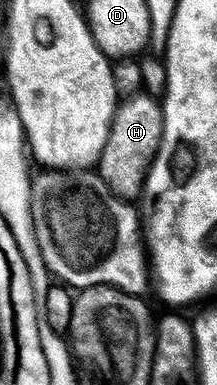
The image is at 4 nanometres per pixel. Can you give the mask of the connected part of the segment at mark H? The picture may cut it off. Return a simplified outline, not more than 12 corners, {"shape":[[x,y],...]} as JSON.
{"shape":[[147,93],[118,106],[98,164],[113,194],[134,201],[164,132]]}

